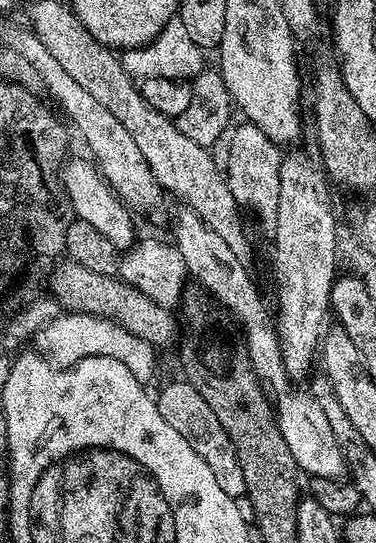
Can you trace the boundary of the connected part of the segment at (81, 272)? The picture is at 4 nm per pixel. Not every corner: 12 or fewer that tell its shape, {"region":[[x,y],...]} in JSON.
{"region":[[64,260],[51,297],[163,350],[177,317],[116,276]]}

